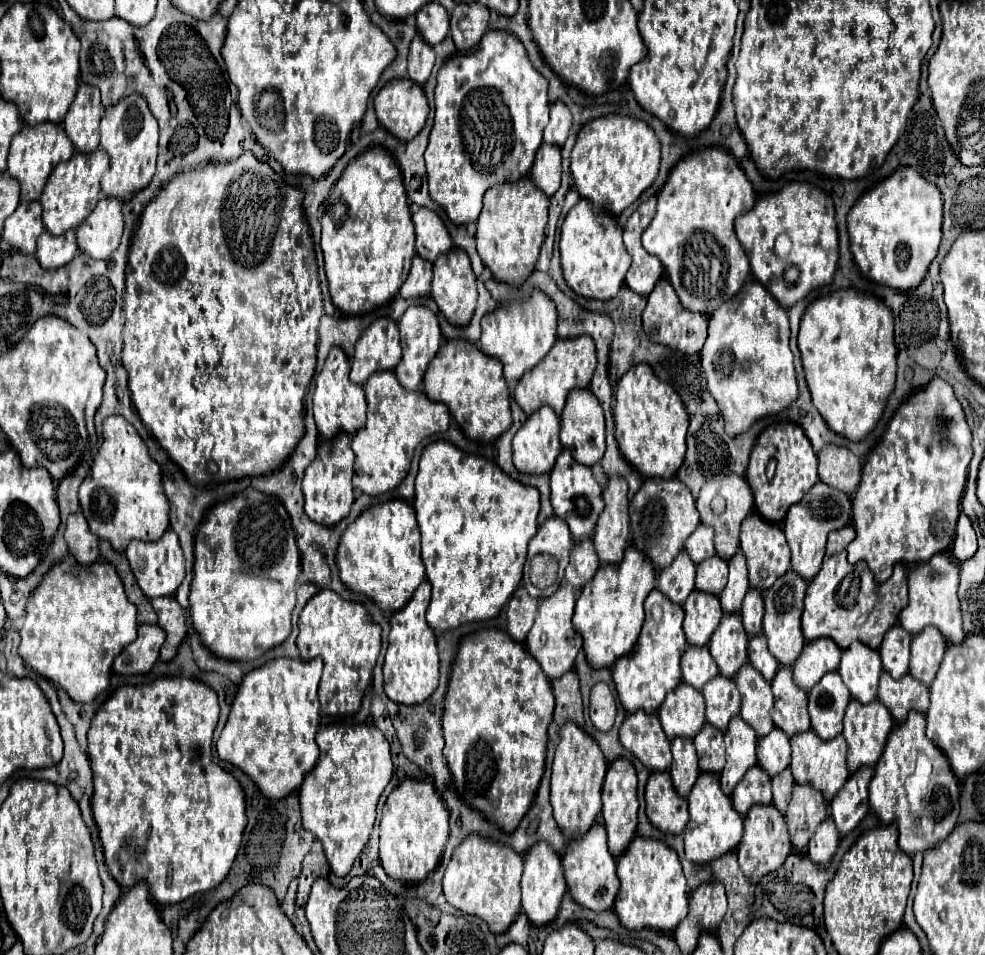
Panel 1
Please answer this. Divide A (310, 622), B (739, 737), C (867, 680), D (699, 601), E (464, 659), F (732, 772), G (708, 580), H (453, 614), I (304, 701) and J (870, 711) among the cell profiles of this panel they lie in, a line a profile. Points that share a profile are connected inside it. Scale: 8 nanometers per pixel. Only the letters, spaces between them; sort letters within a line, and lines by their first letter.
A
B F
C
D
E
G
H
I
J

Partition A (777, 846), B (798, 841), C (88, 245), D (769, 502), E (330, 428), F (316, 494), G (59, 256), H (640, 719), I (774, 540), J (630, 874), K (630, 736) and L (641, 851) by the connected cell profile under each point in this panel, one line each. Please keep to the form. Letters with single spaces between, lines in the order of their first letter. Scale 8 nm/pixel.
A
B
C
D
E
F
G
H K
I
J L

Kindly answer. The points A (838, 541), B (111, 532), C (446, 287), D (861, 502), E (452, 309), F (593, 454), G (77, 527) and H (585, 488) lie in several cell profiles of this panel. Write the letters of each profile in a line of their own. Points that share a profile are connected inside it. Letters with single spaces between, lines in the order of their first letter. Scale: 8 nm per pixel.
A
B
C E
D
F
G
H

